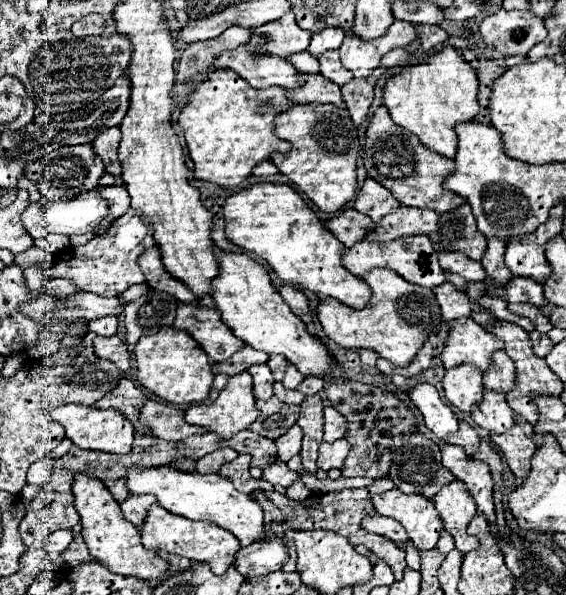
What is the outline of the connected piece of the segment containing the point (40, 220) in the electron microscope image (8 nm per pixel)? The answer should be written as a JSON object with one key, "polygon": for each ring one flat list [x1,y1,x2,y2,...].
{"polygon":[[91,189,75,199,45,199,41,197,37,203,31,203,25,213,21,215,21,221,27,229,27,233,33,239,41,239,49,233,61,233,61,235,81,235,93,231,105,217,107,217,107,201,99,195,99,191]]}

